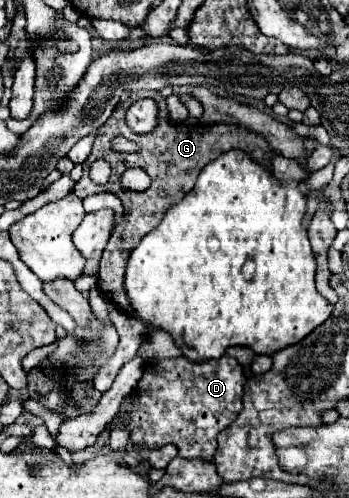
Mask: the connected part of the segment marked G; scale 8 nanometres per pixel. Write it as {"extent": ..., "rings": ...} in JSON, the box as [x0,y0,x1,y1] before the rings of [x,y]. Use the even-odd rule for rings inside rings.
{"extent":[74,90,278,252],"rings":[[[140,90],[140,92],[133,93],[132,96],[130,96],[130,100],[126,100],[126,102],[120,104],[120,106],[118,106],[116,110],[114,110],[114,114],[112,114],[112,116],[108,118],[108,122],[106,122],[106,124],[104,124],[104,126],[102,126],[102,128],[100,128],[100,130],[96,132],[96,136],[94,136],[94,148],[92,148],[92,152],[90,152],[88,160],[84,162],[84,174],[82,174],[80,182],[78,182],[76,186],[74,186],[74,194],[76,194],[76,196],[78,196],[80,200],[84,200],[86,196],[92,196],[92,194],[98,194],[98,192],[112,192],[112,194],[120,196],[120,200],[122,200],[122,204],[124,204],[124,208],[126,208],[126,214],[128,214],[128,220],[126,220],[126,224],[124,224],[124,232],[122,232],[122,242],[124,242],[124,244],[122,244],[122,248],[124,248],[126,252],[132,252],[132,250],[134,250],[134,248],[136,248],[136,246],[140,244],[140,240],[142,240],[142,238],[144,238],[146,234],[150,234],[150,232],[152,232],[152,230],[154,230],[154,228],[156,228],[156,226],[160,224],[158,216],[164,216],[164,214],[166,214],[166,212],[168,212],[168,210],[170,210],[170,208],[172,208],[174,204],[178,204],[178,202],[180,202],[180,200],[182,200],[182,198],[184,198],[184,196],[186,196],[186,194],[188,194],[188,192],[190,192],[190,190],[194,188],[194,184],[196,184],[196,178],[198,178],[200,170],[202,170],[202,168],[204,168],[204,166],[206,166],[208,162],[216,160],[216,158],[218,158],[218,156],[220,156],[222,152],[228,152],[228,150],[244,150],[244,152],[246,152],[246,154],[248,154],[248,156],[250,156],[250,158],[252,158],[252,160],[254,160],[256,164],[264,166],[266,170],[270,170],[270,168],[272,168],[272,158],[274,158],[274,156],[278,154],[276,150],[272,150],[272,148],[268,146],[268,142],[266,142],[266,138],[264,138],[264,136],[260,136],[260,134],[256,134],[256,132],[250,132],[250,130],[244,130],[242,126],[236,126],[236,124],[210,124],[210,126],[208,126],[208,124],[200,124],[200,122],[198,122],[198,124],[194,124],[194,126],[186,126],[186,124],[182,124],[182,122],[172,122],[172,120],[170,120],[170,116],[168,116],[168,108],[166,108],[166,100],[162,98],[162,94],[160,94],[160,92],[148,92],[148,90]],[[142,96],[144,96],[144,98],[146,98],[146,96],[150,96],[150,98],[154,98],[154,100],[156,100],[156,104],[158,104],[158,108],[160,108],[160,122],[158,122],[158,126],[156,126],[156,130],[154,130],[152,134],[146,134],[146,136],[136,136],[136,134],[130,134],[130,128],[126,126],[126,120],[124,120],[124,116],[122,116],[122,114],[124,114],[124,112],[128,110],[128,107],[130,106],[130,104],[132,104],[132,102],[134,102],[134,100],[138,100],[138,98],[142,98]],[[118,134],[120,134],[120,136],[124,136],[124,138],[128,138],[128,140],[132,140],[132,142],[136,142],[136,144],[140,144],[140,148],[142,148],[142,150],[140,150],[138,154],[118,154],[118,152],[112,152],[112,148],[110,148],[110,142],[112,142],[112,138],[114,138],[114,136],[118,136]],[[96,156],[98,156],[98,158],[104,158],[104,160],[108,160],[108,162],[110,162],[110,166],[112,166],[112,176],[110,176],[108,184],[104,184],[104,186],[96,186],[96,184],[92,184],[92,182],[90,182],[90,178],[88,178],[88,170],[90,170],[90,164],[92,164],[92,162],[96,160]],[[134,166],[142,168],[142,170],[144,170],[144,172],[148,172],[148,176],[152,178],[152,186],[150,186],[150,188],[148,188],[146,192],[140,192],[140,194],[132,194],[132,192],[126,192],[126,190],[122,190],[122,188],[120,188],[120,176],[124,174],[124,170],[128,170],[128,168],[134,168]]]}

